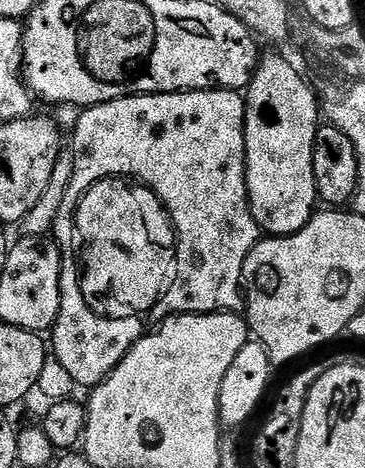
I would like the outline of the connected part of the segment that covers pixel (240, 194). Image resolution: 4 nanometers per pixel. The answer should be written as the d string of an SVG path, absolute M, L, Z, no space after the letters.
M207 88L203 92L155 92L152 96L126 96L125 98L117 98L113 102L105 102L104 104L98 104L92 108L84 108L79 113L79 121L77 126L73 129L69 136L69 152L73 156L73 178L69 178L69 186L65 190L65 194L61 198L61 206L54 209L53 216L55 216L55 221L52 222L50 231L55 232L69 232L69 234L75 232L75 211L79 205L79 200L84 196L88 190L90 190L93 185L99 180L109 180L112 178L130 178L138 183L147 185L152 192L155 193L158 203L163 204L167 207L166 215L169 217L169 223L175 230L175 263L173 265L173 279L168 283L164 293L159 297L158 302L155 303L153 309L153 316L156 316L156 321L162 322L164 320L171 319L173 314L227 314L232 310L238 309L241 304L241 285L243 284L243 267L245 266L245 258L253 250L253 246L259 243L261 239L261 229L259 224L253 218L251 213L251 199L247 193L247 147L245 146L245 114L247 113L247 102L246 99L238 91L232 90L230 88Z

